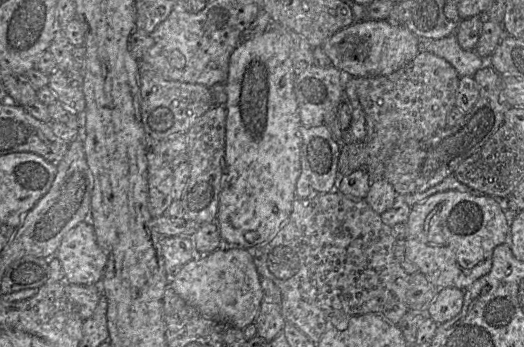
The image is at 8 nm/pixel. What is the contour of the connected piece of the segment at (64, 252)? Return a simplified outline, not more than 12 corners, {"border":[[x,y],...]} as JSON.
{"border":[[90,220],[55,253],[65,283],[100,284],[107,256]]}

